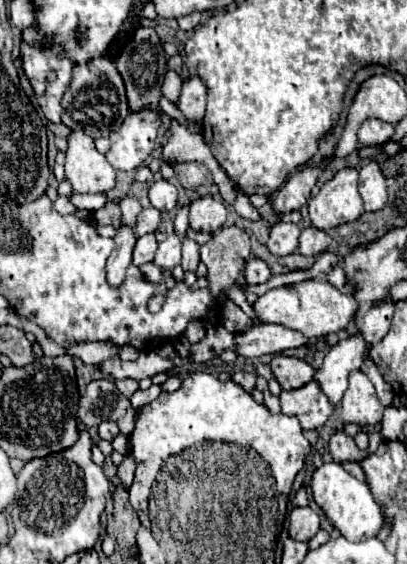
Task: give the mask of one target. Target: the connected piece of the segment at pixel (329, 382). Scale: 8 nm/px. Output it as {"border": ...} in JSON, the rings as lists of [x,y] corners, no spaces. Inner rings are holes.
{"border":[[[361,334],[349,336],[333,346],[325,354],[325,362],[319,370],[315,370],[313,380],[321,386],[323,394],[329,398],[333,406],[337,406],[347,390],[349,374],[363,364],[363,356],[367,354],[367,344]]]}

